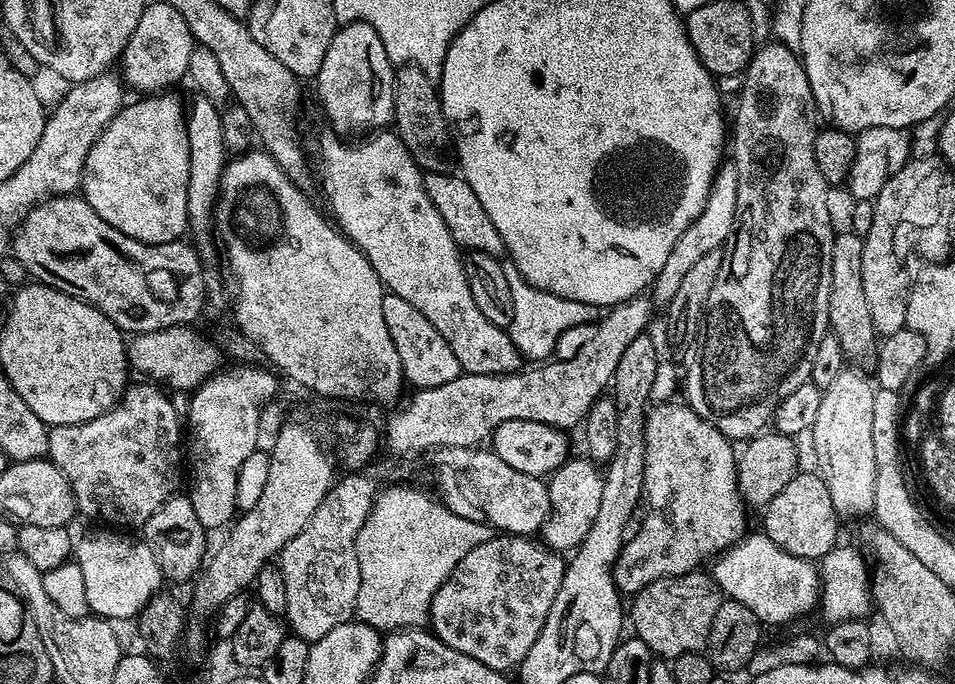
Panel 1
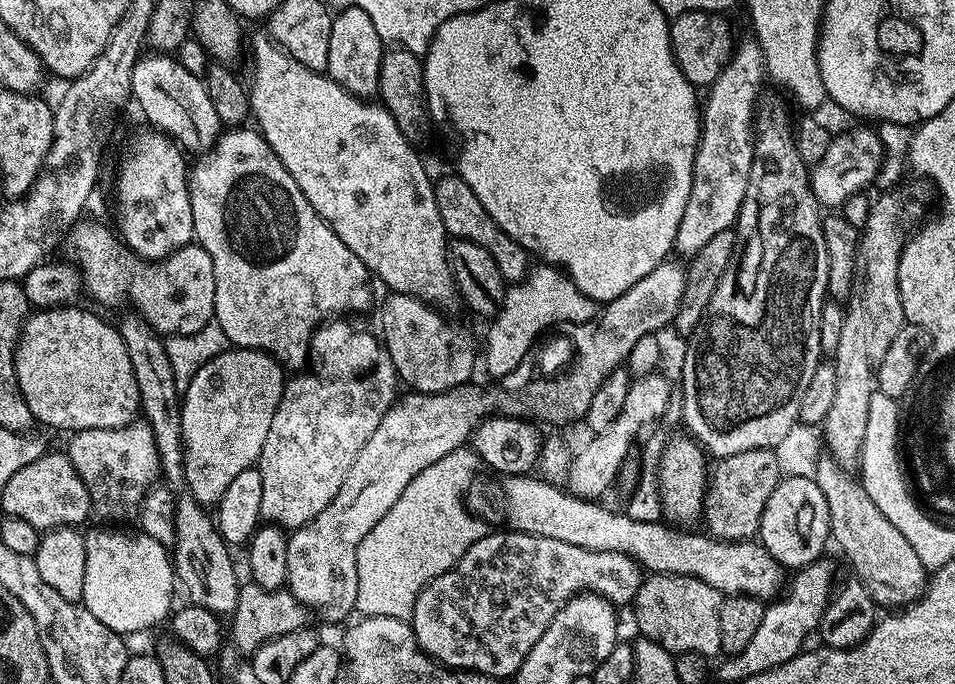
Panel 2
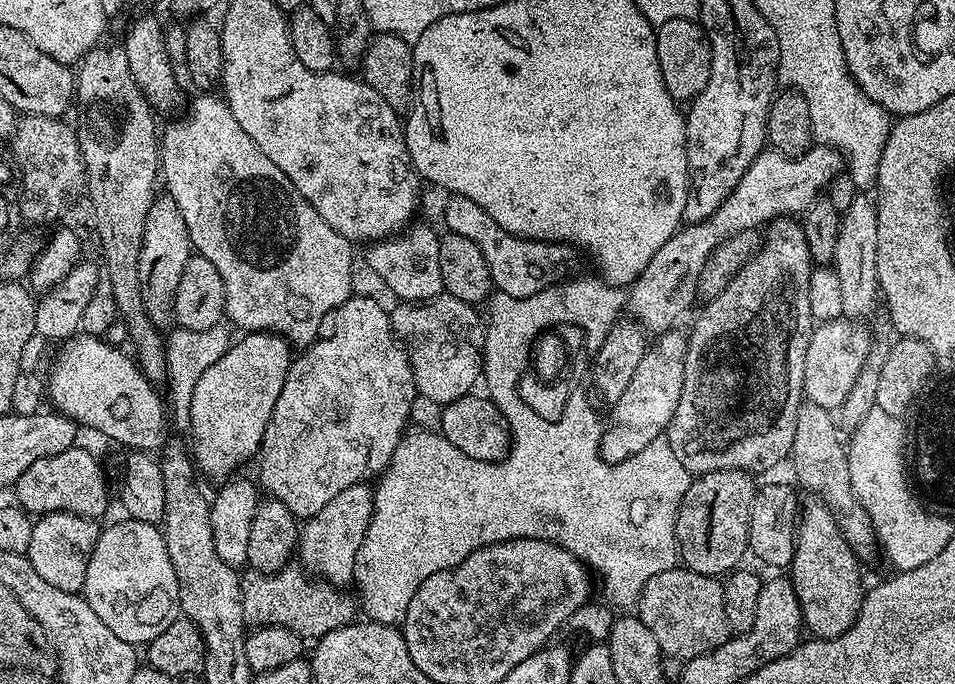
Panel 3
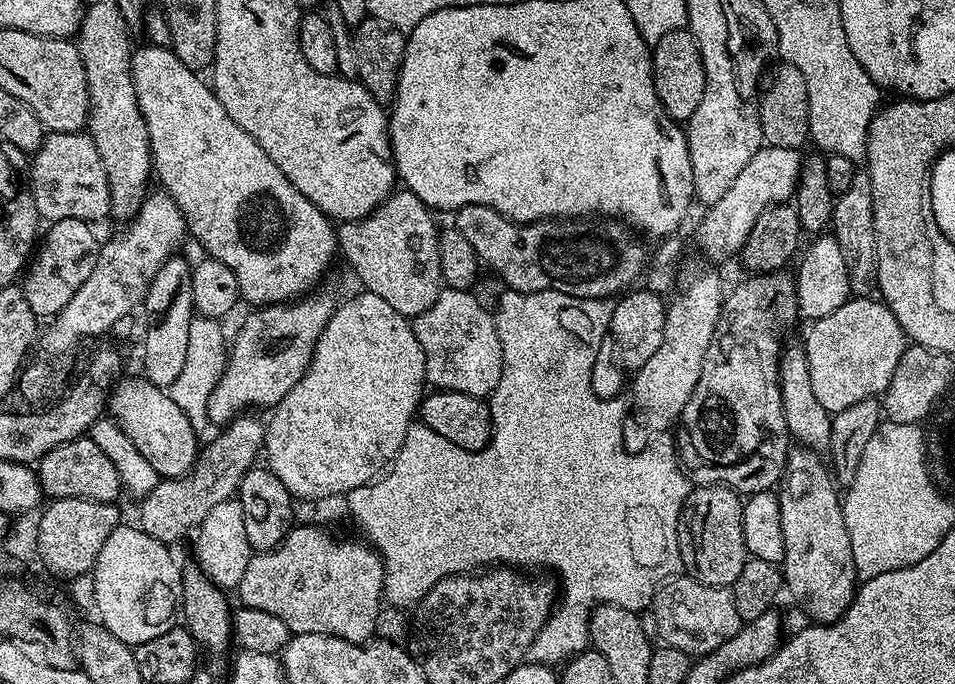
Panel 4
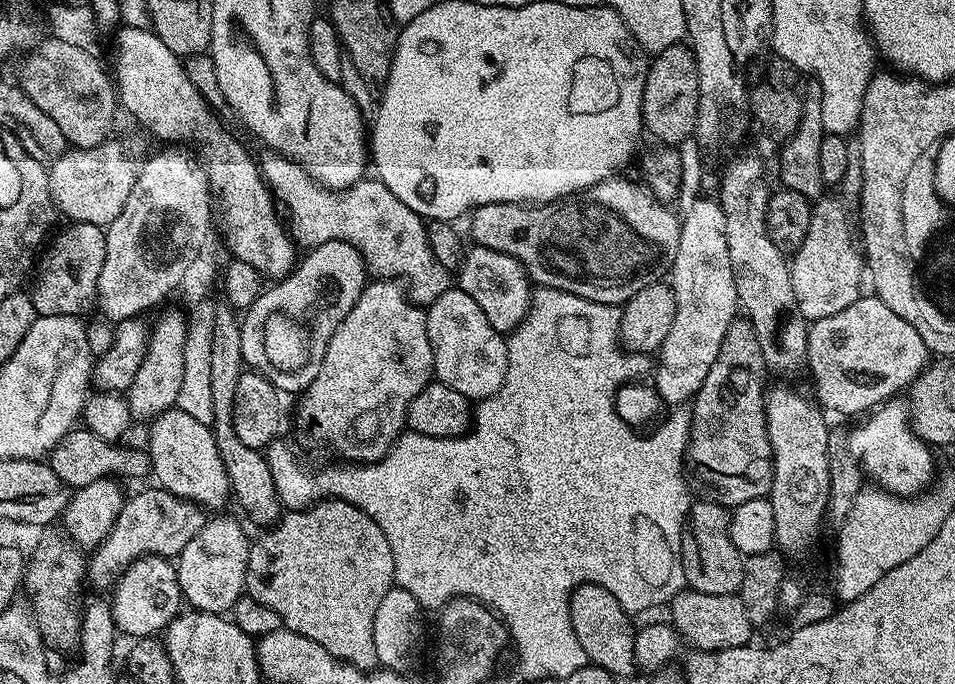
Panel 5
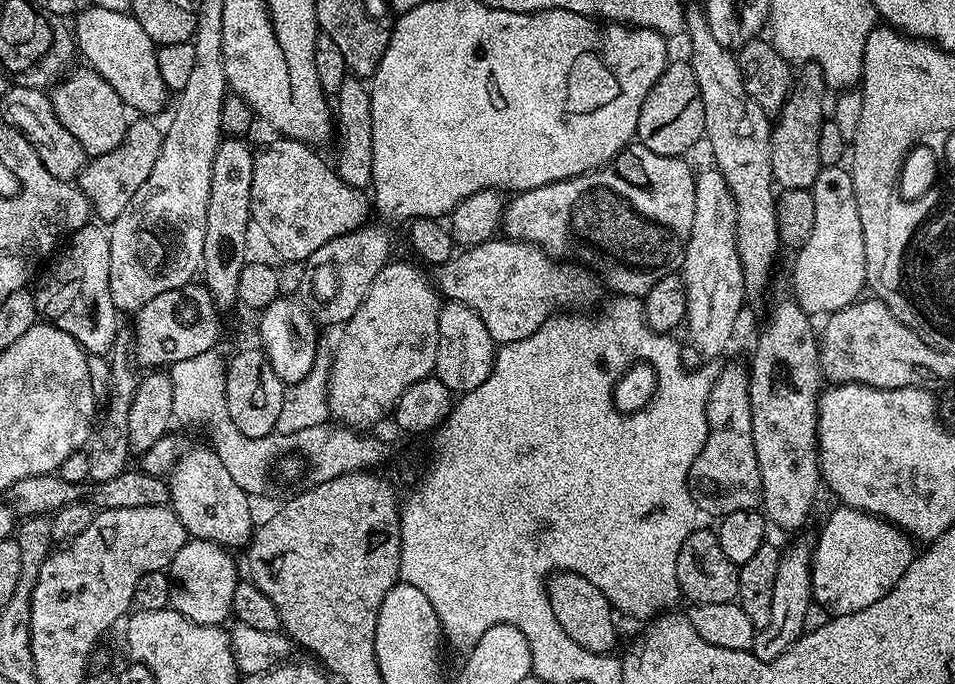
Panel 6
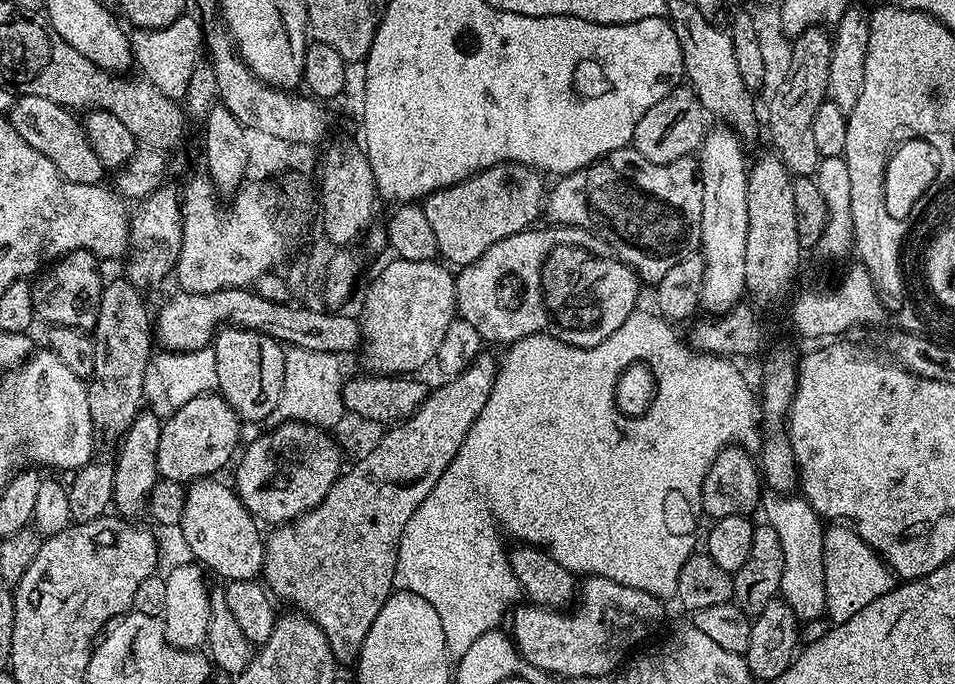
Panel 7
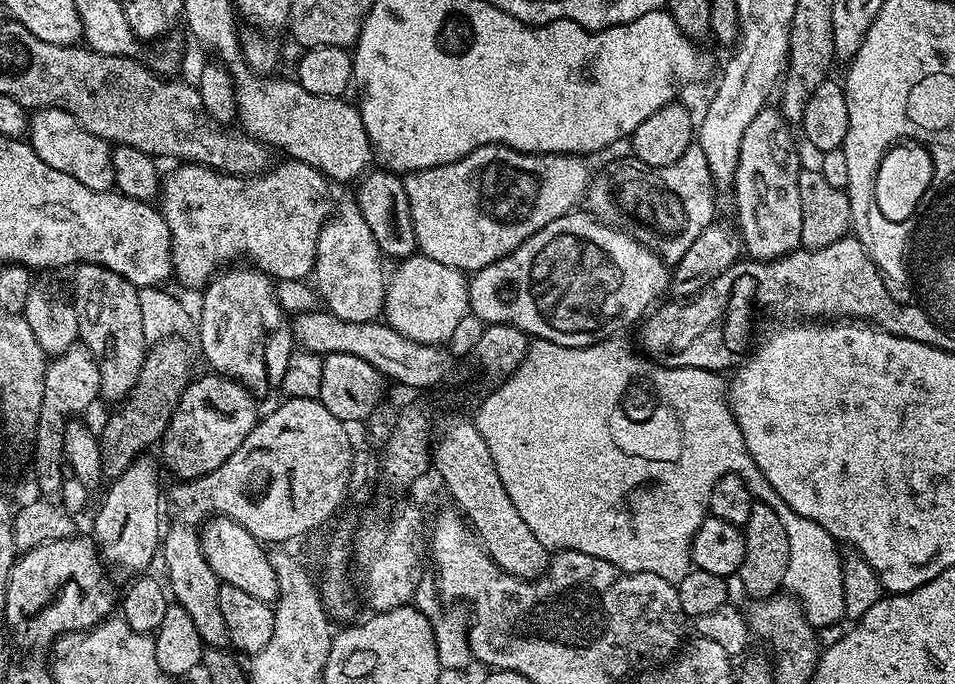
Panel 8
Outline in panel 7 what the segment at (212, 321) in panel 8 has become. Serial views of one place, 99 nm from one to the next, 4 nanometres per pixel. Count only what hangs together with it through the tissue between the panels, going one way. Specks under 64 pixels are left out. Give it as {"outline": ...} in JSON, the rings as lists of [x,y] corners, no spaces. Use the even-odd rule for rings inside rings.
{"outline":[[[224,326],[216,334],[214,351],[218,362],[216,387],[219,395],[224,397],[241,421],[267,421],[278,405],[283,384],[285,349],[280,341],[250,328]]]}

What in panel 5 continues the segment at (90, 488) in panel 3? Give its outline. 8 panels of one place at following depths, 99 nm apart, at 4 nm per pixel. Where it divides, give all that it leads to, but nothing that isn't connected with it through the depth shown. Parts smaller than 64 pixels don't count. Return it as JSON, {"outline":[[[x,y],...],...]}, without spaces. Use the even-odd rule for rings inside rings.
{"outline":[[[77,426],[71,432],[57,442],[50,453],[50,465],[54,473],[66,484],[69,489],[75,490],[90,486],[92,482],[109,478],[121,478],[120,476],[133,476],[140,480],[152,471],[152,459],[147,451],[140,448],[120,448],[119,443],[109,442],[98,438],[89,428]]]}

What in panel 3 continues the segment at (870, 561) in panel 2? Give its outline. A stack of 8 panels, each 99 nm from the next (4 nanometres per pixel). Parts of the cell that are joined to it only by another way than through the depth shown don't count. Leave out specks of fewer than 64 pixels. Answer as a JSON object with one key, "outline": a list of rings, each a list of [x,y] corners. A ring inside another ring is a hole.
{"outline":[[[809,402],[801,404],[798,422],[794,426],[790,459],[797,467],[799,483],[803,486],[805,484],[812,494],[834,513],[838,526],[854,554],[859,556],[861,561],[868,562],[868,559],[878,552],[876,531],[870,522],[870,514],[854,494],[854,482],[850,482],[848,450],[845,441],[840,441],[839,431],[841,432],[841,429],[838,427],[837,417],[831,411]]]}

